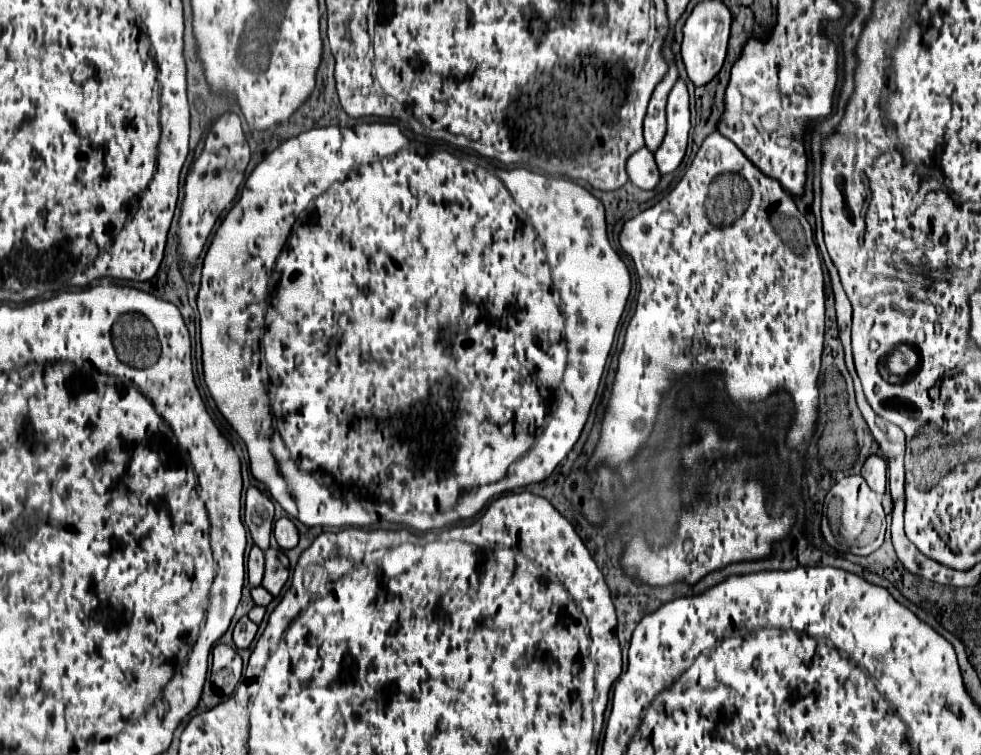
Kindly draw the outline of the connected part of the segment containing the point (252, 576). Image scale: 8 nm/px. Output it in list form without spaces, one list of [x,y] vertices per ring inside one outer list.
[[[253,545],[251,553],[249,553],[249,561],[247,561],[247,577],[249,577],[249,585],[251,585],[251,587],[261,585],[263,569],[265,569],[263,551],[261,551],[257,545]]]

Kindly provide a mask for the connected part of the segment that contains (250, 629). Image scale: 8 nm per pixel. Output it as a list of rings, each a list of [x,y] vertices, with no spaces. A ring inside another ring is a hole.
[[[241,617],[235,625],[233,631],[233,643],[237,649],[247,649],[251,645],[251,641],[255,639],[257,633],[257,625],[253,621],[249,621],[249,617]]]

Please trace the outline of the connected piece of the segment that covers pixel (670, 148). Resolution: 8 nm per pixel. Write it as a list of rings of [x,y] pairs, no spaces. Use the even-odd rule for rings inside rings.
[[[679,79],[667,99],[667,135],[659,149],[655,151],[657,167],[661,173],[671,173],[683,161],[687,139],[689,139],[689,93],[683,79]]]

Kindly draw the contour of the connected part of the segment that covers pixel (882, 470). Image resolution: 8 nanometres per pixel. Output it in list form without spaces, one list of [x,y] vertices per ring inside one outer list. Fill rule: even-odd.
[[[871,455],[865,465],[863,465],[863,471],[861,471],[863,479],[869,483],[869,487],[879,493],[879,495],[885,495],[885,485],[887,485],[887,463],[883,457],[877,457],[877,455]]]

